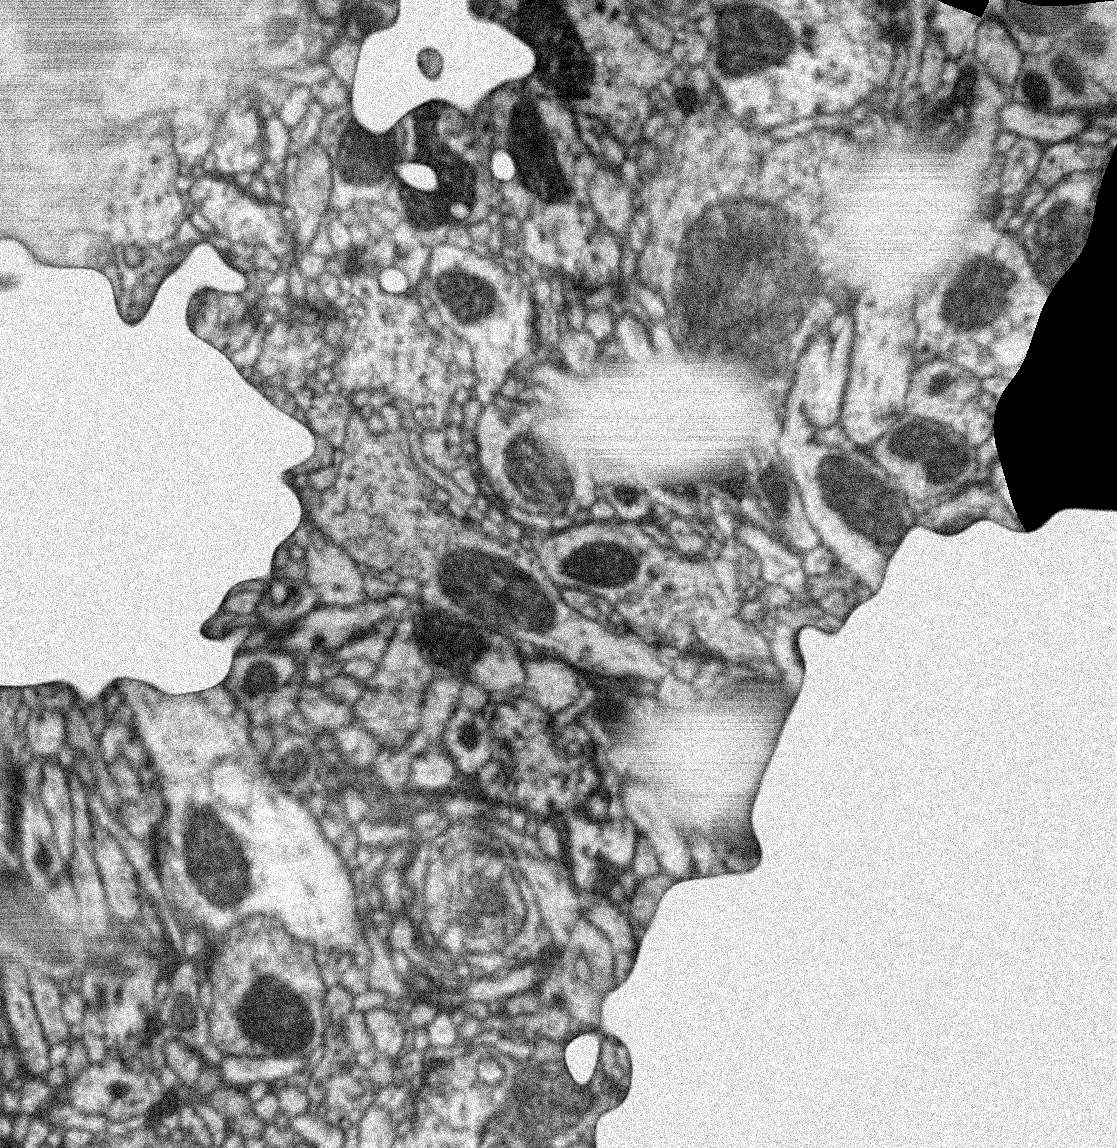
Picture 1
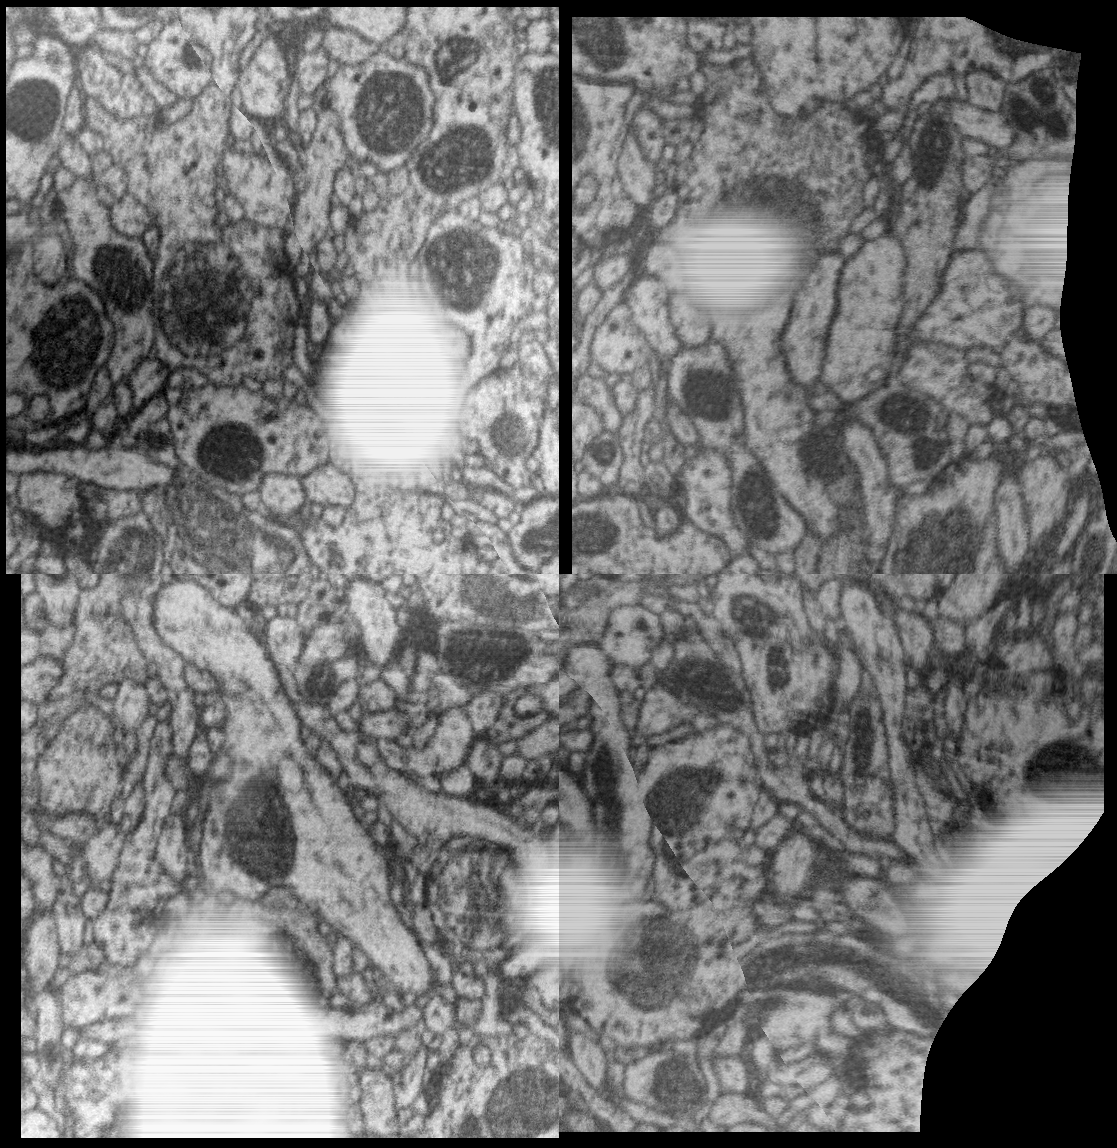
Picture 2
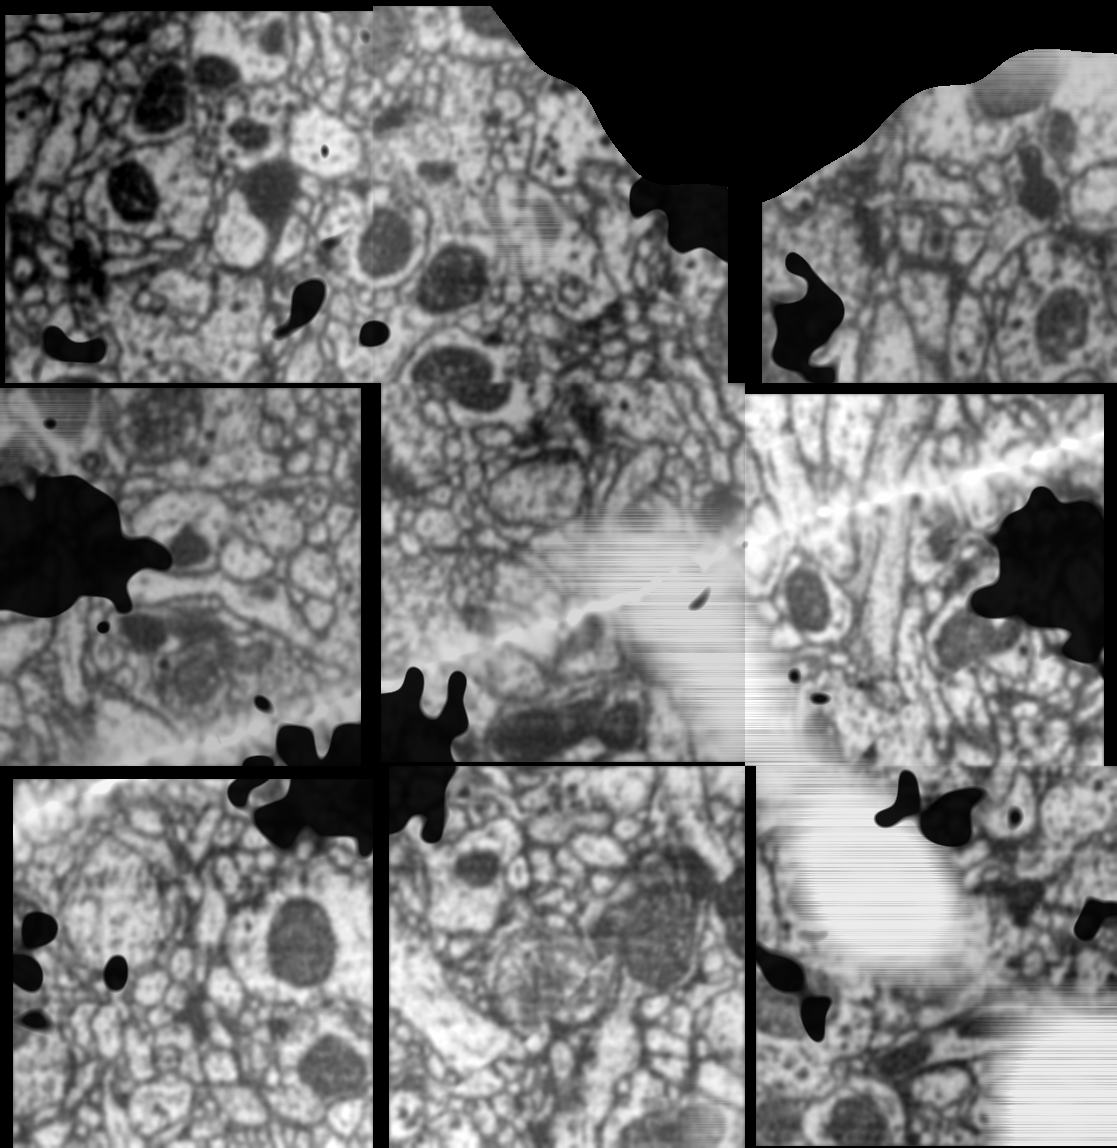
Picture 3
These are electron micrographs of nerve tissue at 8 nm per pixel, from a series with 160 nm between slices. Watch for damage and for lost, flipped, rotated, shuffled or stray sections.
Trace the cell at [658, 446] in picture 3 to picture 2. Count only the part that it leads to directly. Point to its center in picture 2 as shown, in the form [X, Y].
[582, 426]

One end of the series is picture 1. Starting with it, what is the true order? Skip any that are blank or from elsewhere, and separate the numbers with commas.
1, 2, 3

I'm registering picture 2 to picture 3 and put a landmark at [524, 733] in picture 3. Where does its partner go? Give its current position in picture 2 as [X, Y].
[493, 651]

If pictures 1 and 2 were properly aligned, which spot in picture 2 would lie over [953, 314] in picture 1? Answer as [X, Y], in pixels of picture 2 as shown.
[944, 301]

